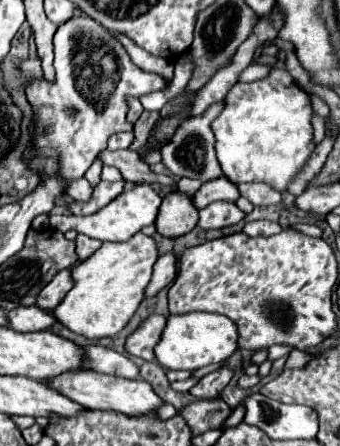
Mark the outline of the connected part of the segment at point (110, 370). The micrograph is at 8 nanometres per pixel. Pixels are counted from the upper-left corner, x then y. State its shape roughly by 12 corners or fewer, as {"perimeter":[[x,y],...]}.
{"perimeter":[[86,347],[90,369],[138,379],[140,369],[110,347]]}

